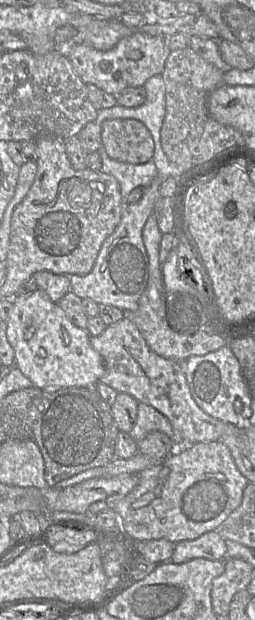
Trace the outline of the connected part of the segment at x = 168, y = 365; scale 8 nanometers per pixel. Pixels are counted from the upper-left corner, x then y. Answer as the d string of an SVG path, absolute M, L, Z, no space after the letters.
M127 315L119 322L107 326L101 335L90 336L90 344L104 363L104 374L100 382L157 409L168 418L185 445L220 440L227 422L208 415L197 405L188 386L183 364L153 352Z

